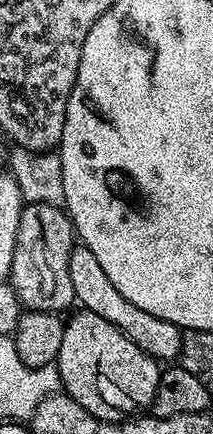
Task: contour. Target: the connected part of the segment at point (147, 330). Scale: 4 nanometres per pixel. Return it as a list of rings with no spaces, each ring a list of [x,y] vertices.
[[[76,245],[72,248],[70,257],[70,281],[74,284],[74,293],[76,294],[76,303],[81,308],[90,313],[98,313],[98,317],[103,317],[110,321],[130,341],[138,345],[150,356],[151,359],[159,361],[161,364],[168,365],[173,361],[179,360],[182,341],[184,340],[184,331],[178,325],[170,321],[162,321],[162,317],[154,317],[154,313],[146,313],[146,309],[138,309],[138,305],[133,305],[131,301],[126,301],[118,289],[114,289],[110,277],[102,273],[102,265],[98,265],[94,253],[83,245]]]

